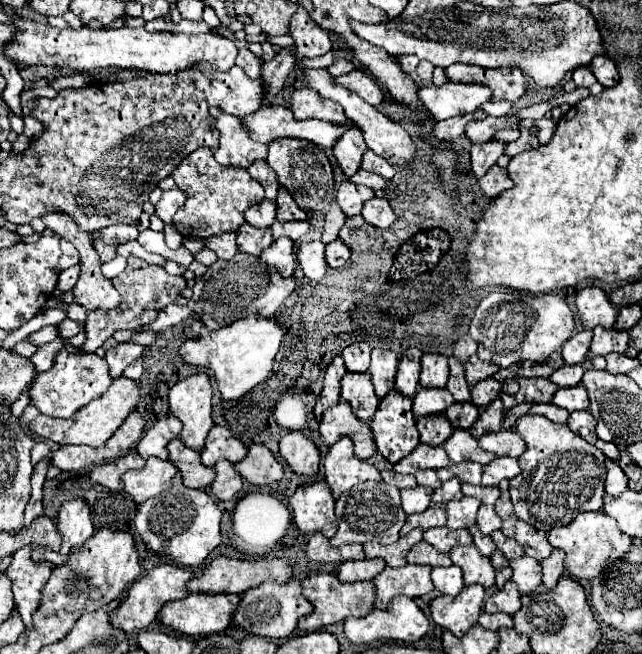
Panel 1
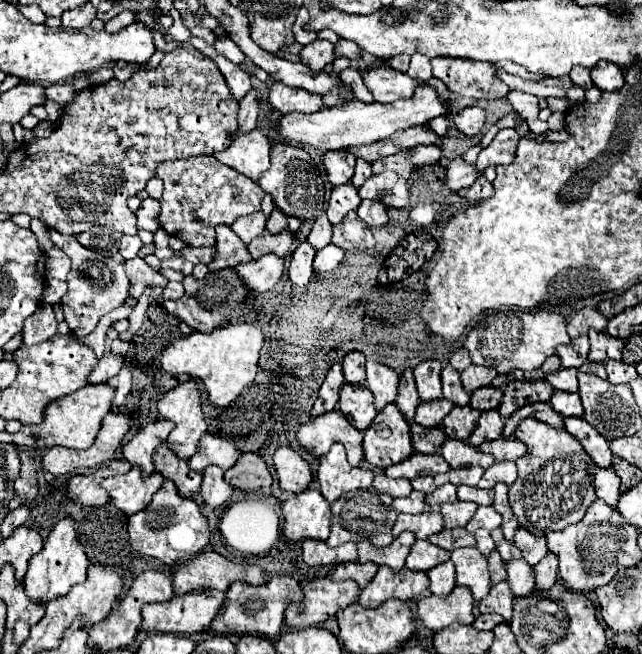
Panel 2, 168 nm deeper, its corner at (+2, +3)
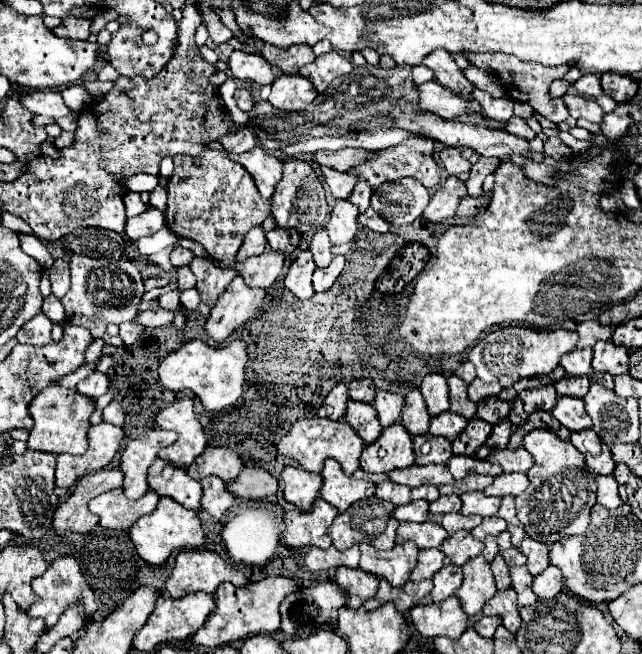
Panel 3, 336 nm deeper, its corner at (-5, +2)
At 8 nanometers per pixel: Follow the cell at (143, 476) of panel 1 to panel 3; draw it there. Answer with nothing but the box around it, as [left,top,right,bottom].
[90,489,158,531]

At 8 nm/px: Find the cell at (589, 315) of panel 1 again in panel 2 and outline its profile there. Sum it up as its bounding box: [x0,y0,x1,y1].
[567,306,607,338]

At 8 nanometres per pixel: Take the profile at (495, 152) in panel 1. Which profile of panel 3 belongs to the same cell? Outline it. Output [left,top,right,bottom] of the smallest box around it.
[422,177,466,223]

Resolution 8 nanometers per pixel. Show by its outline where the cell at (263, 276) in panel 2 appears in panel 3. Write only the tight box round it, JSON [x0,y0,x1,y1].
[204,277,266,345]

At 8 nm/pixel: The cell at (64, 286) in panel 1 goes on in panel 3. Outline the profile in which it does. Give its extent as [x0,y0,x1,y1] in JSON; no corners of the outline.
[42,295,66,323]

